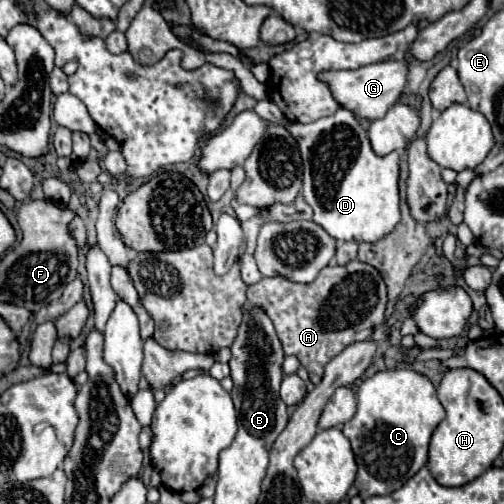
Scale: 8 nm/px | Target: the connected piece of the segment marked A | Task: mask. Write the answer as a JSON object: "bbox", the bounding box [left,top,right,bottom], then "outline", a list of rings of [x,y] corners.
{"bbox":[247,259,387,385],"outline":[[[353,259],[347,265],[327,265],[313,283],[293,283],[281,275],[265,277],[247,289],[247,299],[269,315],[285,355],[295,355],[307,369],[309,381],[317,385],[327,361],[347,345],[369,339],[373,329],[383,323],[387,287],[375,267]]]}

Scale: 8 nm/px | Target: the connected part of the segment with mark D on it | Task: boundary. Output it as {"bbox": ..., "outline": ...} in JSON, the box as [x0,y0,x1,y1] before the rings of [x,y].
{"bbox":[283,109,399,243],"outline":[[[339,109],[335,111],[333,115],[329,117],[321,117],[313,123],[289,123],[289,121],[283,121],[285,127],[289,127],[289,133],[297,139],[299,143],[299,151],[301,151],[301,159],[303,159],[303,195],[305,195],[305,203],[309,203],[309,207],[313,207],[313,221],[317,225],[321,225],[331,237],[335,237],[337,241],[367,241],[367,243],[373,243],[381,237],[385,237],[397,223],[399,223],[399,155],[397,153],[389,153],[385,157],[379,157],[373,153],[371,149],[371,143],[369,143],[369,137],[367,137],[367,131],[363,129],[361,125],[361,119],[349,111],[349,109]]]}

